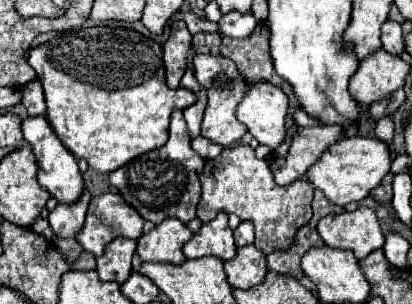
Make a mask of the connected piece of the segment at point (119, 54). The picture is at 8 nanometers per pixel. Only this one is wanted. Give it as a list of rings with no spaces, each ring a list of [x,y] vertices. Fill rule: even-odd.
[[[106,22],[58,34],[50,42],[26,52],[26,62],[36,70],[38,80],[44,86],[44,98],[48,104],[46,118],[54,132],[76,158],[84,158],[96,172],[108,174],[132,158],[160,148],[168,140],[170,114],[196,102],[196,96],[190,90],[172,90],[166,86],[162,46],[146,32],[148,30],[142,22]]]

